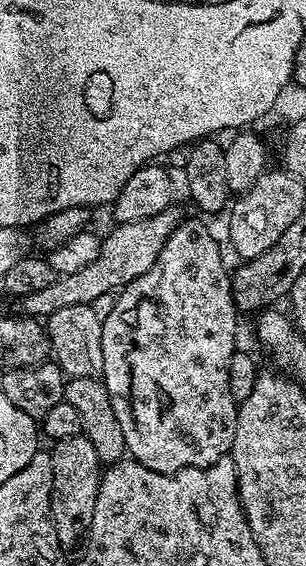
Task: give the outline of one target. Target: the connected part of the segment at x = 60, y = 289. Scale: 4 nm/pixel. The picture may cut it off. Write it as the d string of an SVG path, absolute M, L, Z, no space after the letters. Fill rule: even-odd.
M167 207L162 213L154 213L154 217L146 217L146 221L116 223L113 231L101 238L98 257L94 257L90 265L82 265L78 273L59 276L53 283L46 285L46 289L38 289L23 296L23 314L28 317L47 317L58 309L64 309L66 305L90 305L102 293L116 293L129 287L135 279L142 277L142 273L146 273L146 269L154 265L162 245L166 243L166 237L170 237L172 230L182 222L178 207Z

